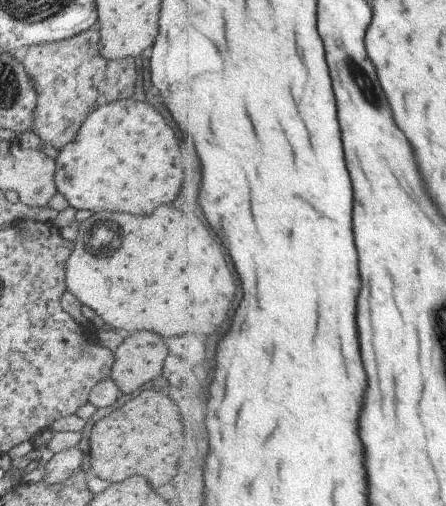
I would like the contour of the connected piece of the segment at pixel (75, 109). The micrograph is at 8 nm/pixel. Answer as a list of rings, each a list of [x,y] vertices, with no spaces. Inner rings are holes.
[[[94,27],[67,39],[32,44],[28,47],[20,62],[35,92],[35,107],[31,118],[33,121],[29,130],[34,132],[42,142],[51,144],[54,150],[60,151],[65,144],[74,140],[82,121],[100,104],[132,96],[132,88],[134,88],[134,82],[136,82],[136,72],[134,72],[132,58],[105,59],[99,53],[98,39],[99,32]]]

